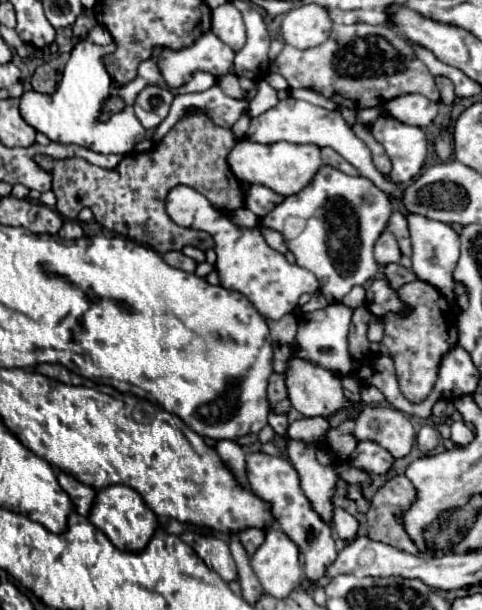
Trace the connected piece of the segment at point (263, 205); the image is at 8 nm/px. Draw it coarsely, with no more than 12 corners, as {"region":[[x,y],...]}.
{"region":[[251,185],[245,205],[265,217],[285,197],[265,185]]}

